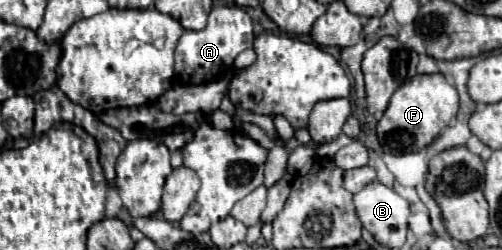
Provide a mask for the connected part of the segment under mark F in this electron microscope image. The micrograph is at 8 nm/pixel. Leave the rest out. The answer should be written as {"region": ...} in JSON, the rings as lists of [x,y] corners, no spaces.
{"region":[[[423,74],[415,76],[395,94],[391,96],[391,102],[383,114],[383,118],[377,122],[377,138],[387,154],[407,154],[407,152],[419,152],[423,150],[445,126],[451,124],[451,120],[457,116],[459,110],[459,96],[455,86],[451,86],[443,74]]]}

